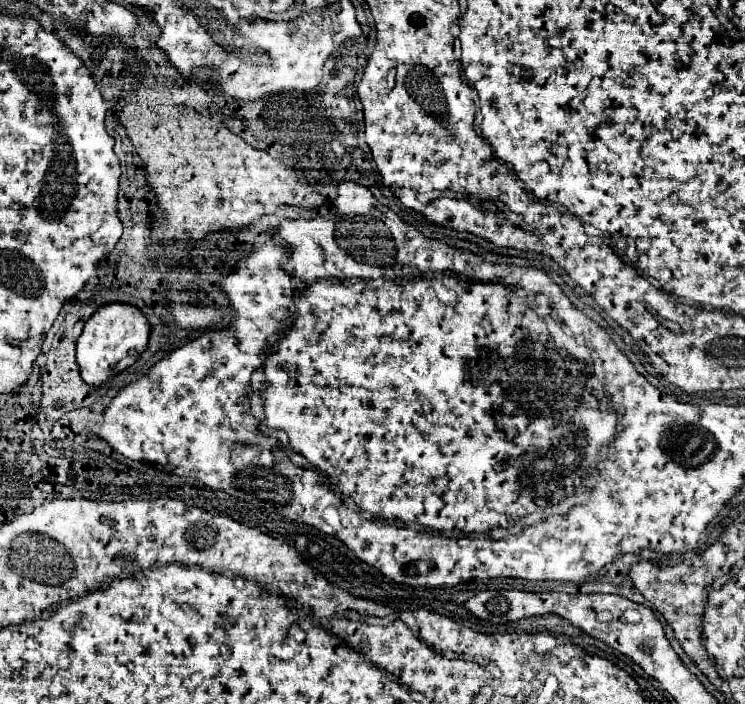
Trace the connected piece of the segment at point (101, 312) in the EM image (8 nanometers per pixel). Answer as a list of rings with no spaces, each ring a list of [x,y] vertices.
[[[103,304],[83,328],[83,334],[77,340],[77,364],[81,368],[81,378],[91,384],[99,386],[113,374],[129,368],[147,348],[151,336],[151,326],[145,314],[133,304]]]

